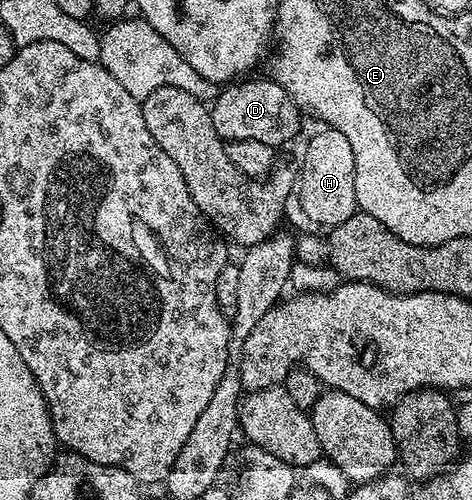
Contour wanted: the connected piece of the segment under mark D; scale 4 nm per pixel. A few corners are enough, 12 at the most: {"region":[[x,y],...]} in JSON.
{"region":[[275,80],[229,83],[210,104],[225,142],[279,149],[301,110]]}

